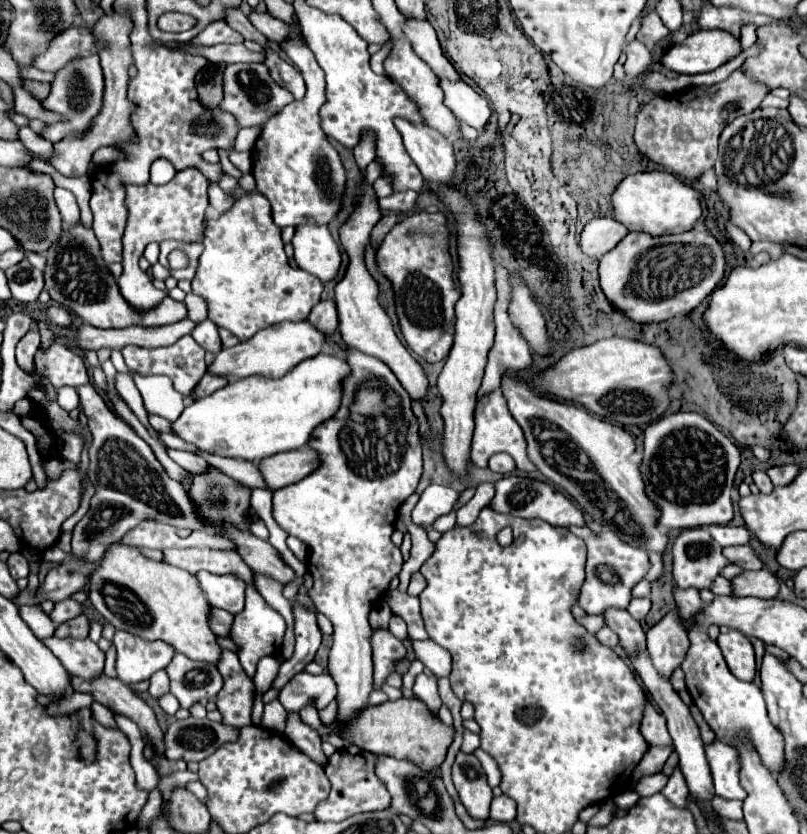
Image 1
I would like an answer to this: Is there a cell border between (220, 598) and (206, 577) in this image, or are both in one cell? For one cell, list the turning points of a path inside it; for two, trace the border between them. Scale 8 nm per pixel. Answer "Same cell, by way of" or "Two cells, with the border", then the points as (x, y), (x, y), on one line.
Same cell, by way of (218, 587)

